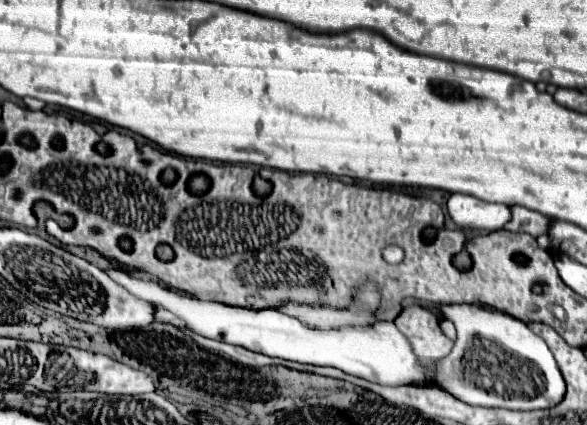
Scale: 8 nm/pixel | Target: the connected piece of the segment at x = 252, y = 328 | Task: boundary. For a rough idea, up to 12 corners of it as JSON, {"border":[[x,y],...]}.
{"border":[[122,269],[106,273],[208,339],[380,385],[432,379],[392,321],[314,329]]}

